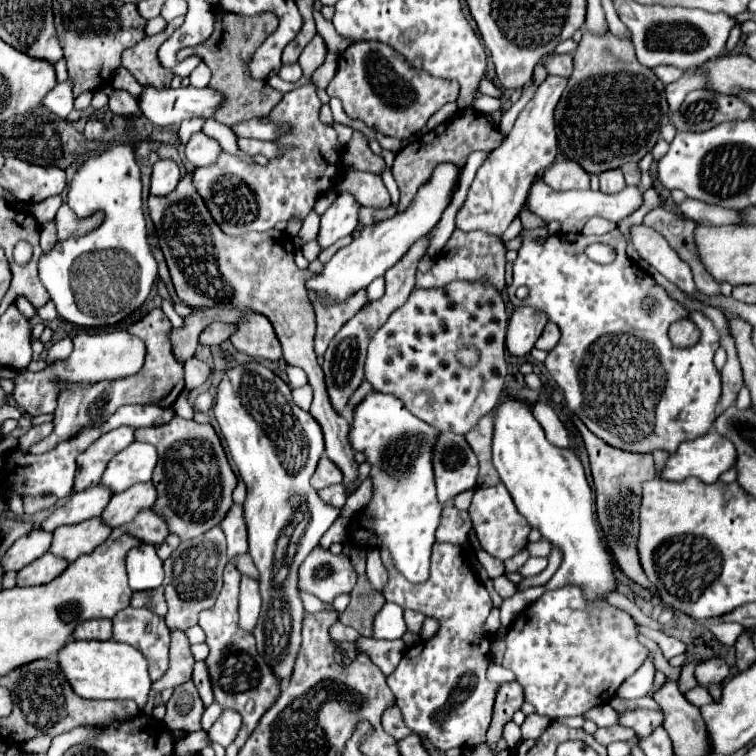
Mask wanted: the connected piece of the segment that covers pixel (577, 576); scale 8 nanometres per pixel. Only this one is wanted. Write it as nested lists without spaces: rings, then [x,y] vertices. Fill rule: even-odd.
[[[520,399],[504,401],[498,407],[492,451],[500,479],[510,491],[518,511],[530,527],[538,529],[540,535],[562,553],[558,571],[546,585],[542,585],[542,589],[548,591],[574,585],[582,589],[586,603],[606,601],[608,595],[616,591],[614,559],[600,537],[600,527],[594,517],[592,489],[574,451],[548,443],[530,407]]]

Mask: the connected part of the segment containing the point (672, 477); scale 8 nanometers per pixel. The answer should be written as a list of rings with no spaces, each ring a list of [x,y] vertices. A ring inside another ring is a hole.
[[[710,431],[698,439],[680,443],[680,447],[666,459],[660,475],[666,481],[684,481],[686,477],[696,477],[704,483],[716,483],[718,477],[734,465],[734,461],[736,461],[734,445],[726,437],[718,437],[718,433]]]

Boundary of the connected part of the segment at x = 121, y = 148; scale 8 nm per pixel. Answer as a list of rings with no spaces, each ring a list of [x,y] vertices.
[[[118,143],[110,145],[108,149],[90,155],[82,161],[80,169],[74,173],[68,189],[68,207],[80,215],[94,215],[96,211],[104,213],[104,221],[100,227],[94,229],[94,233],[86,233],[80,237],[68,237],[64,241],[58,241],[48,253],[42,253],[38,261],[38,275],[46,291],[50,293],[50,299],[54,301],[58,315],[66,319],[68,323],[80,325],[80,327],[104,327],[114,325],[134,313],[148,297],[158,271],[156,261],[152,257],[148,235],[146,235],[146,221],[142,213],[142,181],[140,181],[140,167],[136,165],[134,147],[130,143]]]

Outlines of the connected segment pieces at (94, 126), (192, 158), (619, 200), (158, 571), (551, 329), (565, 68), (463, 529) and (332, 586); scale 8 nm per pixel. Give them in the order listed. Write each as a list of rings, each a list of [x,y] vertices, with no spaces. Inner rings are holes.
[[[88,121],[86,123],[86,129],[84,129],[84,135],[90,137],[90,139],[100,139],[104,133],[104,123],[102,121]]]
[[[196,133],[190,137],[190,141],[186,143],[186,159],[194,165],[194,167],[204,167],[204,165],[212,165],[220,153],[220,145],[216,139],[206,137],[204,133]]]
[[[536,177],[530,191],[528,191],[528,197],[526,197],[524,205],[526,205],[528,211],[538,215],[546,223],[558,221],[562,233],[580,233],[582,227],[586,225],[586,221],[592,219],[592,217],[604,217],[608,221],[618,223],[624,217],[632,215],[642,205],[642,191],[634,189],[634,187],[626,187],[624,191],[614,193],[614,195],[606,195],[606,193],[590,191],[590,189],[588,191],[552,191],[542,181],[542,177]]]
[[[138,545],[130,549],[126,555],[126,573],[132,591],[146,591],[160,587],[164,571],[162,571],[162,559],[156,555],[156,547]]]
[[[546,323],[546,327],[544,327],[544,331],[542,331],[542,335],[540,335],[540,339],[536,341],[536,347],[538,349],[544,349],[544,351],[550,351],[550,349],[554,349],[554,345],[558,343],[558,339],[560,339],[560,329],[558,329],[558,325],[554,325],[554,323]]]
[[[548,55],[544,57],[546,69],[550,75],[560,75],[560,77],[570,77],[572,75],[572,55]]]
[[[448,505],[442,511],[442,521],[436,531],[436,541],[448,541],[454,545],[464,545],[468,541],[468,533],[472,531],[472,519],[468,511],[458,511]]]
[[[316,547],[300,565],[300,591],[322,601],[334,601],[338,593],[350,593],[356,585],[356,571],[348,557],[332,555]]]

